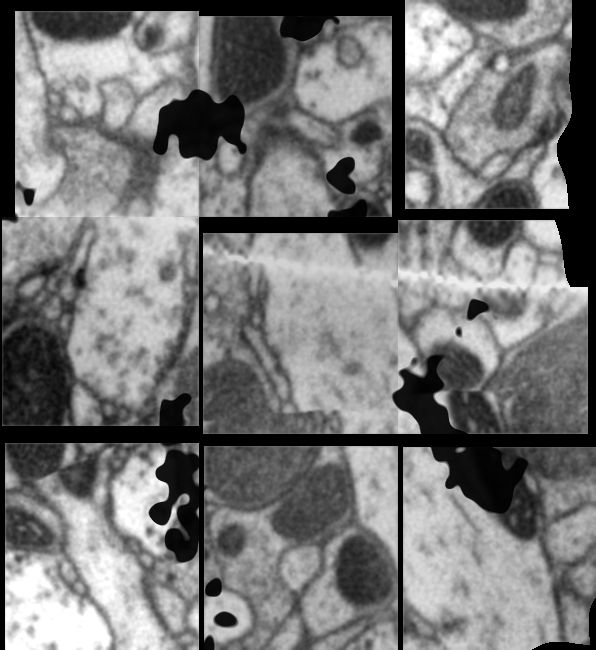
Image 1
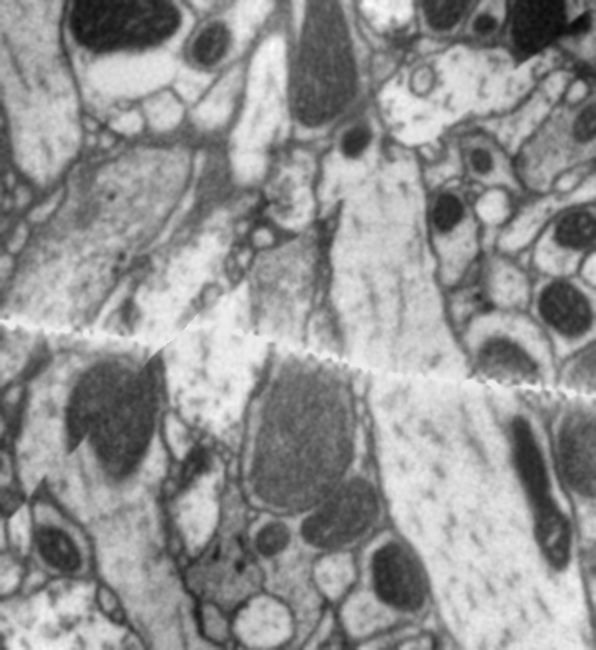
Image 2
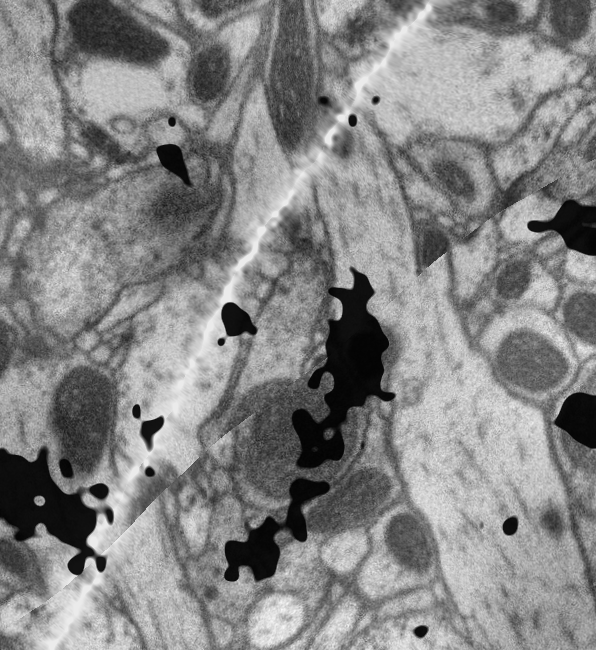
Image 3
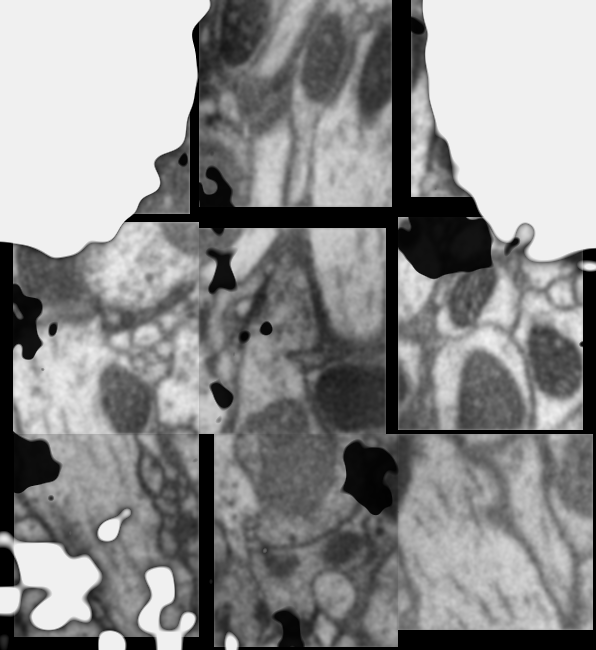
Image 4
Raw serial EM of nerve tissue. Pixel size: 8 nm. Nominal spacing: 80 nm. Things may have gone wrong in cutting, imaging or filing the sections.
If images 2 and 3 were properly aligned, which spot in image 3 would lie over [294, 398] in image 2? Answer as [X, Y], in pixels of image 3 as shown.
[291, 401]

